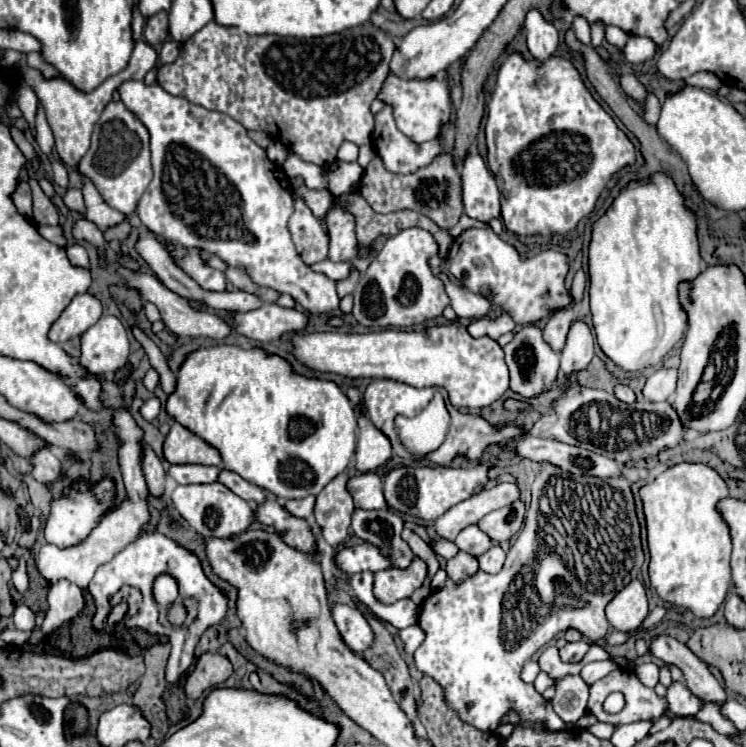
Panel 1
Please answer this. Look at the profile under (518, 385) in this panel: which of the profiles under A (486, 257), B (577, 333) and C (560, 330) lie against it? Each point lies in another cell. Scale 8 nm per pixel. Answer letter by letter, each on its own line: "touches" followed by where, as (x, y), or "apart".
A: touches (526, 325)
B: touches (559, 363)
C: touches (548, 344)

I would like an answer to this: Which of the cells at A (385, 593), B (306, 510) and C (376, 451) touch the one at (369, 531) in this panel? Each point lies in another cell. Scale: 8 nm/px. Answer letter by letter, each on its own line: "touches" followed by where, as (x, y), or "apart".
A: touches (407, 565)
B: apart
C: apart

